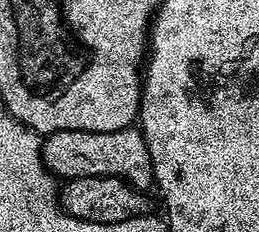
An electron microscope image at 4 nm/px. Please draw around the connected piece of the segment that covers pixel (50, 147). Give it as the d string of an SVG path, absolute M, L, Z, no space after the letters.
M134 126L113 133L58 131L42 140L43 163L52 175L66 181L77 177L117 177L146 192L155 182L153 161L145 145L143 132Z

